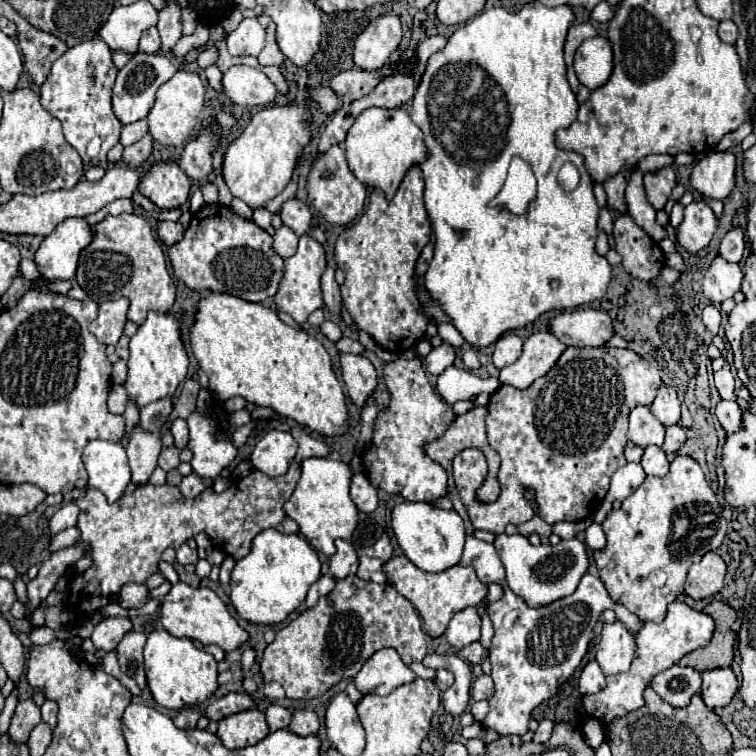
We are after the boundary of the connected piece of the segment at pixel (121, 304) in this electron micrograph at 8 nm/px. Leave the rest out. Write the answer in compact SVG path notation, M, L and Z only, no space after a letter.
M120 297L116 301L104 301L98 305L98 317L90 323L90 331L96 335L96 339L104 345L116 345L124 323L126 323L126 311L128 311L128 299Z

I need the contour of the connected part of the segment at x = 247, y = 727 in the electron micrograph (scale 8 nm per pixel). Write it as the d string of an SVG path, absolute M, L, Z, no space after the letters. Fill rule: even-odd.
M258 709L234 713L218 721L218 739L226 749L242 749L256 745L270 733L264 713Z

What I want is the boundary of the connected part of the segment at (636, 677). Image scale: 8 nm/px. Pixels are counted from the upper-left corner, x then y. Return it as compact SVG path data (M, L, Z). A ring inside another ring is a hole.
M672 601L668 605L668 613L662 623L648 621L638 631L636 655L634 655L630 669L626 673L606 677L606 687L600 693L596 693L596 711L592 717L600 719L602 723L610 723L612 719L616 719L620 715L640 709L644 705L642 693L648 687L648 683L652 681L652 677L662 673L664 669L672 667L674 663L678 663L678 659L682 659L684 655L708 645L712 639L712 633L714 633L714 619L710 615L692 609L684 601Z

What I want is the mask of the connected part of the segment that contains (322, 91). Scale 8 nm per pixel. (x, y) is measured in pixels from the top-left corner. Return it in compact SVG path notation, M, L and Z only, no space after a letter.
M306 87L306 89L312 95L312 99L318 103L322 113L330 115L330 113L334 113L340 107L340 99L330 87Z

